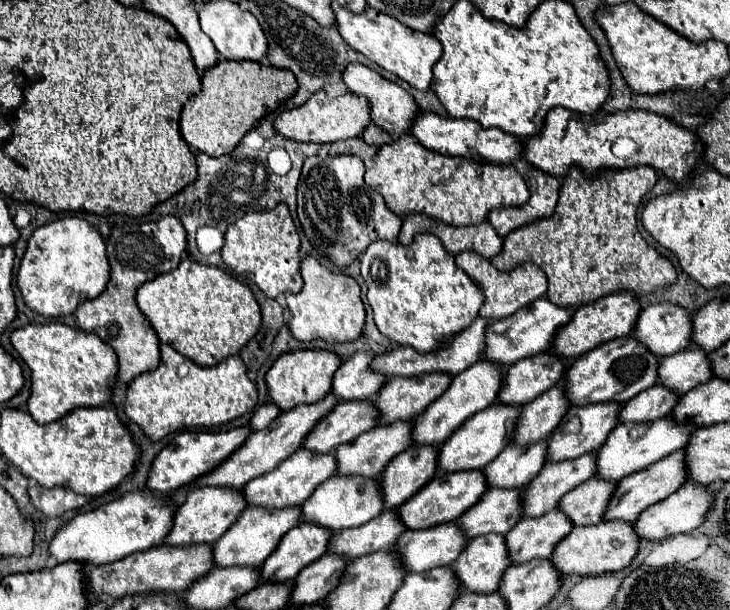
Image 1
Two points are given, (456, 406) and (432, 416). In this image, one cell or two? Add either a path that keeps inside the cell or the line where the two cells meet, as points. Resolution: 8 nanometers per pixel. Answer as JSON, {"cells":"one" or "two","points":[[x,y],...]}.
{"cells":"one","points":[[432,414]]}

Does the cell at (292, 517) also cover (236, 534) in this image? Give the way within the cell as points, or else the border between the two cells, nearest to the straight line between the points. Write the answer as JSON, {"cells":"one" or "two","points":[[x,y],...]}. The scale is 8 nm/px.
{"cells":"one","points":[[276,526]]}

